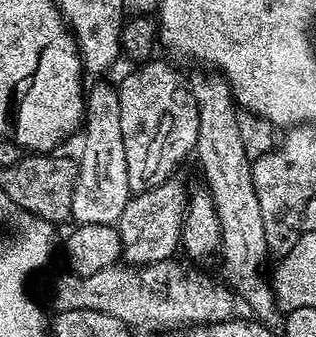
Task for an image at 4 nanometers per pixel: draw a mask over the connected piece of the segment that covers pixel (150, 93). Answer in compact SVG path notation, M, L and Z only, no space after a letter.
M154 57L147 63L134 66L132 68L133 72L131 72L122 83L119 83L119 86L117 87L117 92L119 93L119 122L123 128L123 153L127 153L127 181L129 182L130 192L133 193L149 190L152 187L160 185L165 179L170 178L170 176L176 172L173 170L175 170L188 155L190 158L190 156L194 154L197 146L197 138L199 137L199 109L197 108L197 102L192 93L189 92L183 75L181 79L180 73L172 67L174 64L172 62L169 63L164 63L160 57Z

